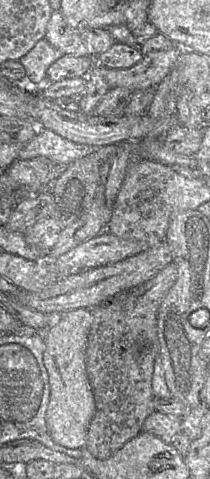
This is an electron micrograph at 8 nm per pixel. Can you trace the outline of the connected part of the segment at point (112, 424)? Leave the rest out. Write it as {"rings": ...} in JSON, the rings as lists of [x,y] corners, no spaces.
{"rings":[[[173,263],[145,283],[119,292],[107,302],[92,308],[92,323],[86,347],[86,369],[92,387],[95,412],[89,423],[85,448],[95,458],[105,460],[142,432],[145,419],[154,412],[152,376],[155,365],[157,313],[169,289],[177,280]]]}

